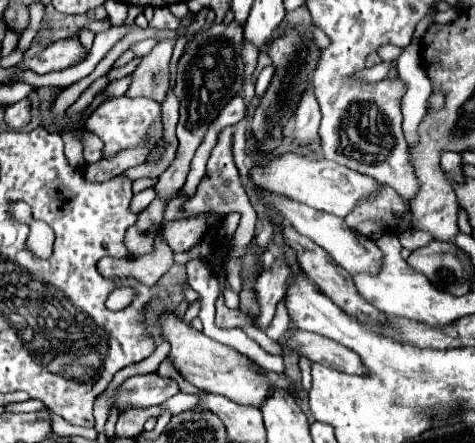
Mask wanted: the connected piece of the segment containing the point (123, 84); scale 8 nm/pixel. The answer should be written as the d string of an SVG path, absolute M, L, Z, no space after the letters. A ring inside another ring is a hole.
M125 76L119 80L115 80L110 82L101 92L98 94L103 94L110 98L116 98L123 96L128 89L131 82L131 78L129 76Z

